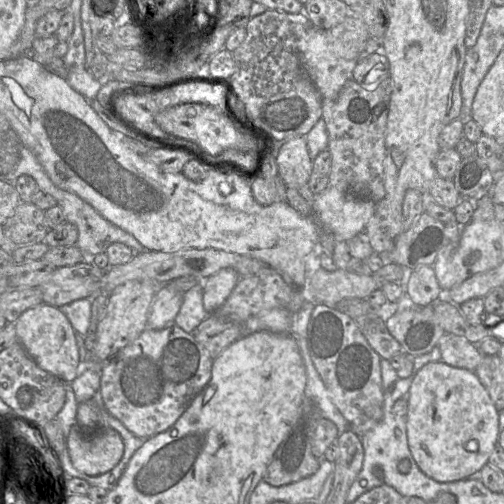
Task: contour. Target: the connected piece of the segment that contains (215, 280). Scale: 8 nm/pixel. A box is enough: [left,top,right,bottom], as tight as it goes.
[203,268,241,313]

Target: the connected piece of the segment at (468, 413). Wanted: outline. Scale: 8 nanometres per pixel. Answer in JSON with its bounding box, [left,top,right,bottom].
[406,361,499,482]

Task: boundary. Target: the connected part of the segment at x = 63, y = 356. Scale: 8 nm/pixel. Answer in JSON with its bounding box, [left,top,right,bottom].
[15,303,79,383]

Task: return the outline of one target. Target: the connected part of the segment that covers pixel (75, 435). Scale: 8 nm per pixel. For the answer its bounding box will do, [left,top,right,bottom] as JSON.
[68,424,124,476]

